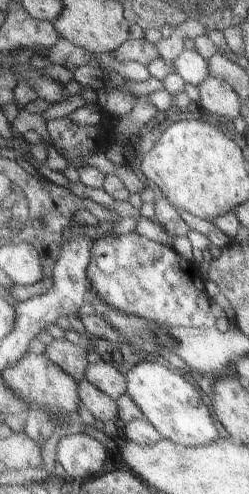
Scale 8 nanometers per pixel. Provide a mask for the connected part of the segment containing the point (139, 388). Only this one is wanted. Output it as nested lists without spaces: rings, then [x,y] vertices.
[[[139,361],[123,373],[125,377],[125,392],[140,409],[143,418],[158,432],[161,438],[168,438],[175,444],[186,447],[203,446],[218,438],[218,431],[212,423],[208,407],[202,402],[202,397],[196,389],[188,383],[184,376],[176,373],[176,369],[160,362]]]

